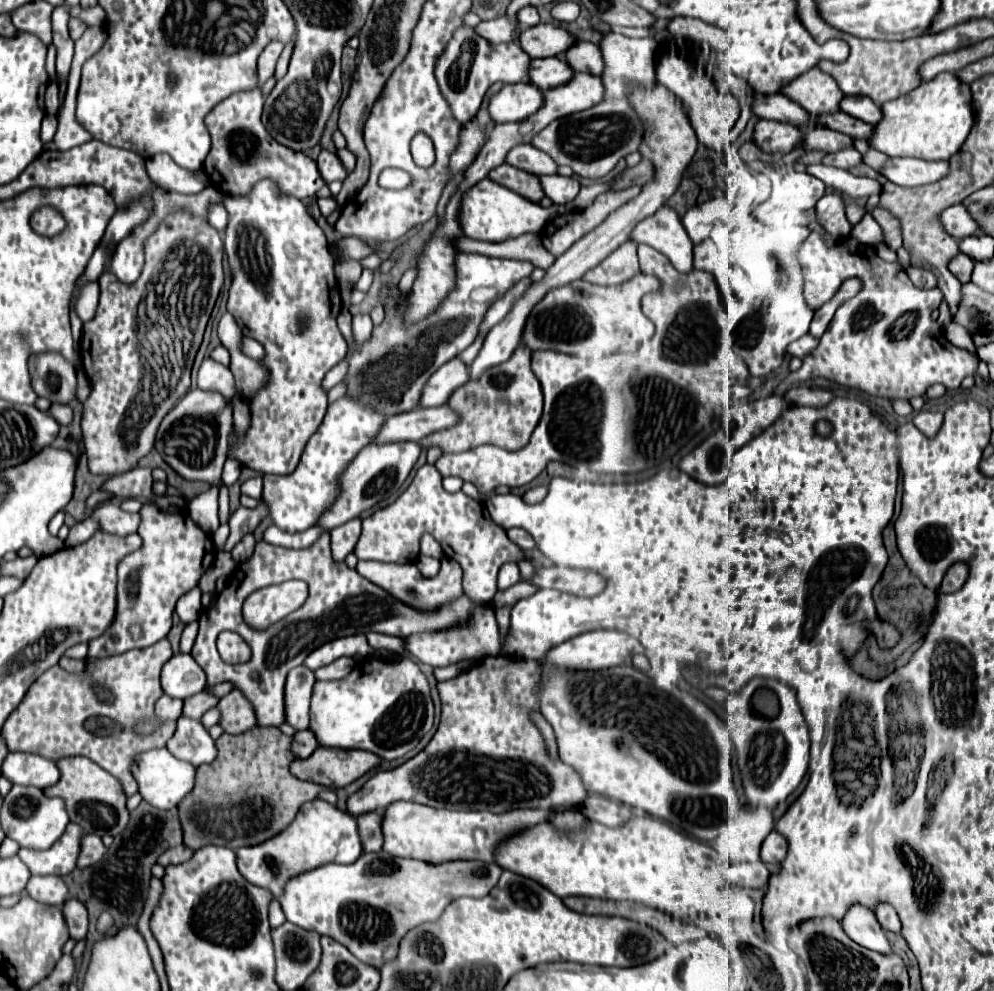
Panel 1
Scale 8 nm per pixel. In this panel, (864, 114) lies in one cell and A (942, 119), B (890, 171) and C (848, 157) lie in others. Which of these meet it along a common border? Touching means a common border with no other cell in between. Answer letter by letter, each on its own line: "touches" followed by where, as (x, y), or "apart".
A: touches (882, 115)
B: apart
C: apart

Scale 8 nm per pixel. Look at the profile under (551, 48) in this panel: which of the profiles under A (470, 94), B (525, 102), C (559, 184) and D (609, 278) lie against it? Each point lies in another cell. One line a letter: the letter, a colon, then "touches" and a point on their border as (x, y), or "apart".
A: touches (523, 50)
B: apart
C: apart
D: apart

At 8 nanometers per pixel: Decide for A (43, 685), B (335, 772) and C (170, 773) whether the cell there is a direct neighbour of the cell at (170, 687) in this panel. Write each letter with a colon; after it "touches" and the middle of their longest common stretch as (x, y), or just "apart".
A: touches (160, 675)
B: apart
C: apart

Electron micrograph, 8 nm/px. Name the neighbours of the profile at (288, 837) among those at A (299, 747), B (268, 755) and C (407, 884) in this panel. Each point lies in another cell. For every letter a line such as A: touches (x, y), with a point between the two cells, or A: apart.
A: apart
B: touches (280, 831)
C: touches (318, 867)

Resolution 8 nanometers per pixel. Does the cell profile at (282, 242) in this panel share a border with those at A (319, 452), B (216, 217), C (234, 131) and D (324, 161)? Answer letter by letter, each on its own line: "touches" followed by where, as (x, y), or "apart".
A: touches (302, 449)
B: touches (228, 217)
C: touches (274, 182)
D: apart

